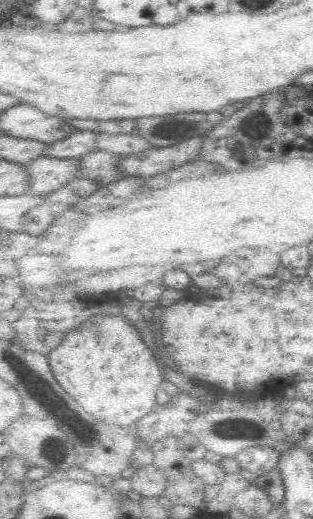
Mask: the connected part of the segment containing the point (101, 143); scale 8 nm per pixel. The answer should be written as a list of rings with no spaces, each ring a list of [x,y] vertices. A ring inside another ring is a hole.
[[[113,128],[105,133],[96,134],[94,138],[94,148],[117,158],[139,153],[151,147],[144,138],[135,136],[131,132],[123,133]]]

